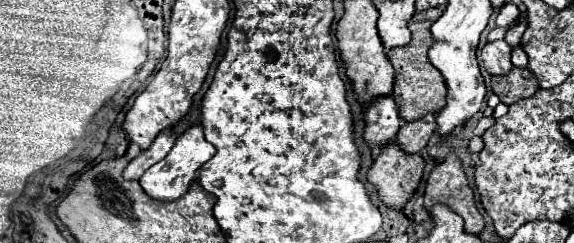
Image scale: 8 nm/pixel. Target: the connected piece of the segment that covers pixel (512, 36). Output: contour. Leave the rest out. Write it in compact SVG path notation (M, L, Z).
M523 16L523 18L521 18L521 22L519 22L515 28L509 28L509 30L507 30L505 40L507 40L511 46L517 46L517 44L521 42L521 36L523 36L525 28L527 28L527 18Z

